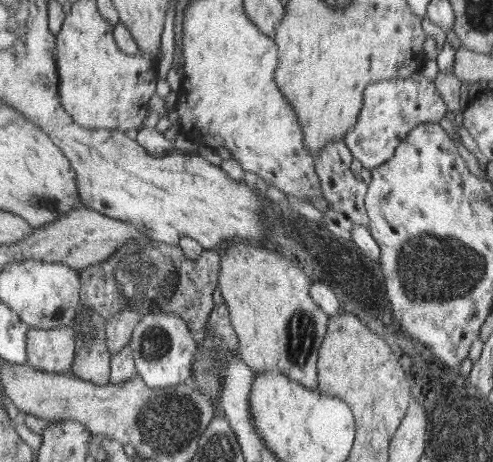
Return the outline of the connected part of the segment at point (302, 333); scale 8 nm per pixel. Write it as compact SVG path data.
M235 241L227 246L222 258L219 290L239 340L240 357L256 374L275 370L309 389L317 389L318 350L329 327L327 313L309 294L309 284L301 268L266 246L256 248L249 241Z

